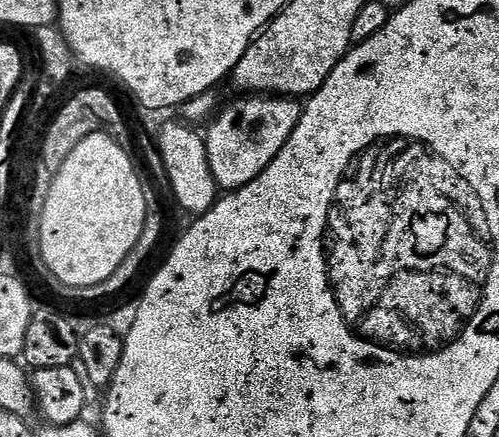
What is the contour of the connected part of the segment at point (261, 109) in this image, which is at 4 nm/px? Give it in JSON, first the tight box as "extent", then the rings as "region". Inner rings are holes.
{"extent":[204,94,303,190],"region":[[[246,94],[223,107],[209,121],[204,139],[208,150],[208,166],[219,189],[233,190],[248,186],[267,168],[271,158],[280,154],[302,117],[303,105],[289,96]]]}

